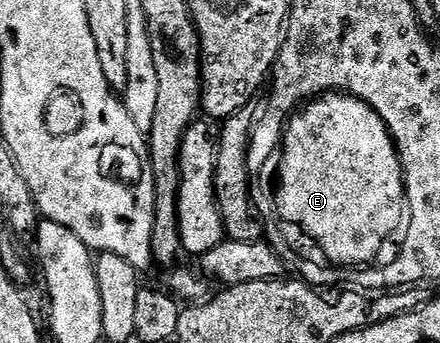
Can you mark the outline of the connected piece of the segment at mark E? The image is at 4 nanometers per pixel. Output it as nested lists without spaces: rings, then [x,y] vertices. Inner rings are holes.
[[[325,92],[320,96],[306,101],[286,121],[285,136],[281,139],[281,149],[279,151],[279,163],[281,167],[277,170],[277,182],[275,181],[275,197],[277,200],[277,214],[282,223],[289,222],[298,231],[306,230],[310,234],[312,241],[315,243],[318,251],[332,265],[342,268],[364,268],[378,261],[377,257],[381,254],[381,249],[385,246],[385,241],[393,233],[402,229],[403,223],[407,218],[407,197],[405,193],[405,170],[401,167],[401,157],[397,154],[397,145],[393,142],[392,135],[389,134],[389,128],[381,118],[375,108],[368,106],[361,98],[354,98],[348,92]]]

